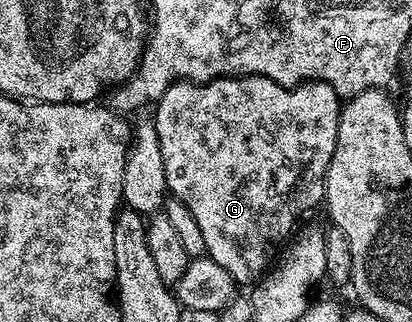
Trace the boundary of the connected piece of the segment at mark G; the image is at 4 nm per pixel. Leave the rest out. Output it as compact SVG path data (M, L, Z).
M256 74L216 78L212 82L199 84L177 80L166 88L160 101L155 103L154 123L162 148L162 159L165 161L167 193L175 201L184 202L186 208L190 208L191 214L194 215L194 221L198 223L198 228L202 232L202 241L206 244L207 257L212 258L214 264L222 264L222 268L226 268L226 272L230 272L230 276L238 284L255 283L273 265L278 251L289 241L290 235L297 229L298 223L301 221L299 218L307 210L312 210L316 205L324 202L324 177L330 168L330 160L334 156L334 148L338 140L341 105L340 95L336 94L334 88L330 88L330 84L325 82L301 82L299 86L290 87L278 84L269 78L259 78Z

